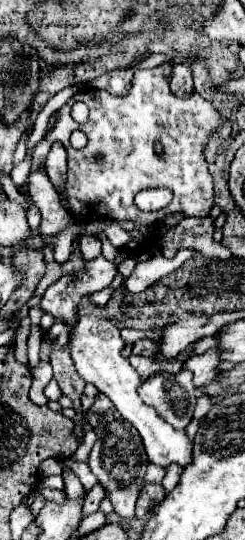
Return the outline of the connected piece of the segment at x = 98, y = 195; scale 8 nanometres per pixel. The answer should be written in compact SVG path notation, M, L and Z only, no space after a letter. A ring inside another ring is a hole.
M148 68L134 72L130 94L124 98L96 88L82 90L70 100L82 100L90 108L88 122L74 122L70 116L72 104L62 106L54 112L54 128L48 130L48 134L32 148L30 154L34 172L44 164L50 146L60 140L68 152L68 174L64 188L60 190L60 196L64 196L68 202L68 210L78 220L94 218L94 212L108 212L106 216L116 222L132 222L134 232L144 234L144 240L132 240L126 244L128 252L146 250L150 242L146 236L154 236L156 240L156 228L164 222L164 218L176 212L182 212L184 216L206 218L214 206L214 186L204 158L204 148L212 134L222 128L224 120L220 112L214 110L214 106L206 102L198 92L192 92L188 98L178 98L172 94L170 80L172 68ZM72 130L82 130L86 134L88 144L82 150L74 150L70 146ZM156 142L166 146L164 158L154 156ZM152 188L168 188L174 192L174 198L164 212L142 214L134 204L134 196L140 190Z

